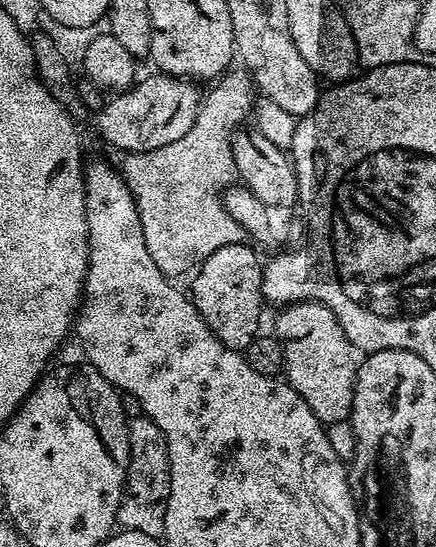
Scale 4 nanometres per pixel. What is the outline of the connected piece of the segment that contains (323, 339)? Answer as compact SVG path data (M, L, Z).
M297 301L286 305L277 317L275 336L283 343L284 380L289 382L311 407L311 411L320 419L321 424L348 421L345 410L345 340L347 335L339 327L339 319L331 315L327 307L317 301Z

